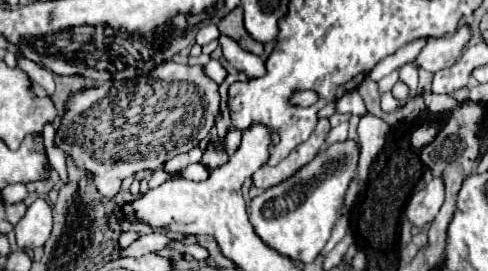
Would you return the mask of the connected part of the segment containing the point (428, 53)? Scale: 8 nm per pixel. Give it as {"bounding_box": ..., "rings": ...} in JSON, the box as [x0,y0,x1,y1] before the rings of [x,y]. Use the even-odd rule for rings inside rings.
{"bounding_box":[416,27,470,73],"rings":[[[460,27],[454,37],[442,37],[442,39],[428,39],[428,45],[420,51],[416,58],[416,65],[430,73],[436,73],[440,69],[446,69],[454,65],[454,61],[460,55],[460,49],[470,39],[468,27]]]}

